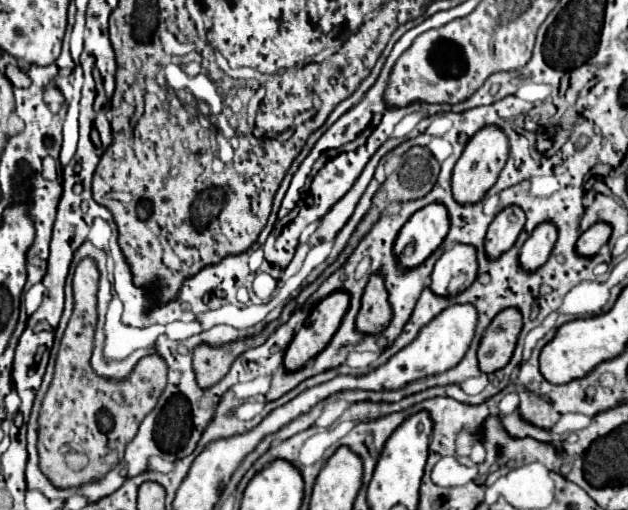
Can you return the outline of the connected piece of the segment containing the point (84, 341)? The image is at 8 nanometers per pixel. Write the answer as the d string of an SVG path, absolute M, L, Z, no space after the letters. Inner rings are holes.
M85 258L73 276L75 310L63 334L55 376L43 398L39 412L39 468L55 488L79 488L87 482L97 482L105 472L123 460L127 442L135 438L139 422L155 408L161 392L167 386L167 364L161 356L145 356L123 382L97 376L91 366L93 334L97 324L97 280L95 262ZM77 452L87 456L87 466L73 470L65 464L65 456Z

